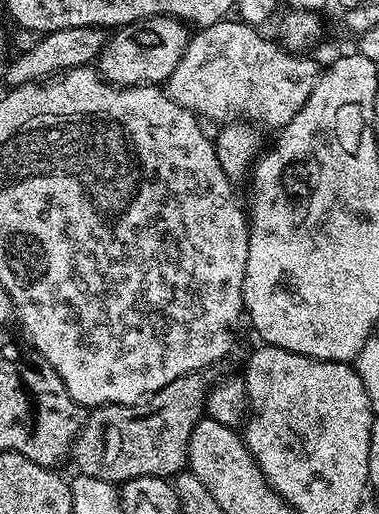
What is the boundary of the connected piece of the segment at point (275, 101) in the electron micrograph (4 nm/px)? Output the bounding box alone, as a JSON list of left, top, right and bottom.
[167,17,322,128]

